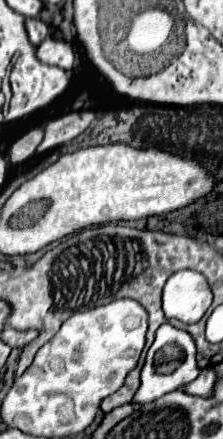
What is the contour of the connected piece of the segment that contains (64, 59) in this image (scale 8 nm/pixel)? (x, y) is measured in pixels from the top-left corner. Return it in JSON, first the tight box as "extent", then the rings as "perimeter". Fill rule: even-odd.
{"extent":[36,38,74,72],"perimeter":[[[46,38],[36,48],[36,56],[40,62],[50,64],[50,66],[58,66],[66,72],[72,68],[72,62],[74,62],[74,52],[72,52],[70,44],[60,42],[60,40],[52,40],[52,38]]]}

